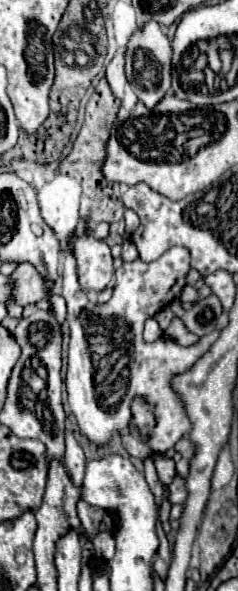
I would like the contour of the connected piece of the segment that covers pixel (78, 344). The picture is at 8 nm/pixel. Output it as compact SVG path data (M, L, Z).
M170 247L166 253L162 253L156 261L144 263L142 259L132 262L124 262L122 267L115 272L115 283L112 299L104 305L94 305L88 301L86 293L82 291L76 275L76 259L72 249L64 251L64 279L62 279L62 297L68 305L68 323L70 323L70 349L68 349L68 403L72 413L76 415L76 421L80 425L82 435L88 437L88 441L96 445L108 443L116 433L122 433L130 425L130 401L134 395L144 395L154 407L156 407L156 427L152 437L148 439L148 445L152 451L168 451L174 447L190 429L190 419L186 415L184 403L180 395L172 389L170 381L172 377L186 373L192 369L192 365L214 345L218 339L218 331L202 337L192 347L182 347L170 338L161 337L154 342L147 343L142 339L142 327L148 317L158 313L162 307L166 307L174 297L180 295L180 291L186 285L186 275L190 271L190 253L186 247Z

